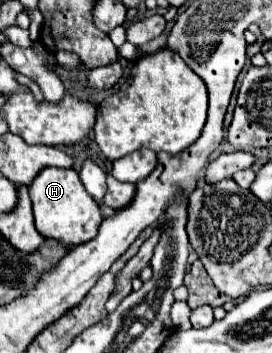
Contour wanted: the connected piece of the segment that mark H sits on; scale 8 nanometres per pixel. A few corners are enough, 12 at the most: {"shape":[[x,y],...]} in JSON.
{"shape":[[44,168],[30,186],[36,230],[66,248],[104,220],[78,172]]}

